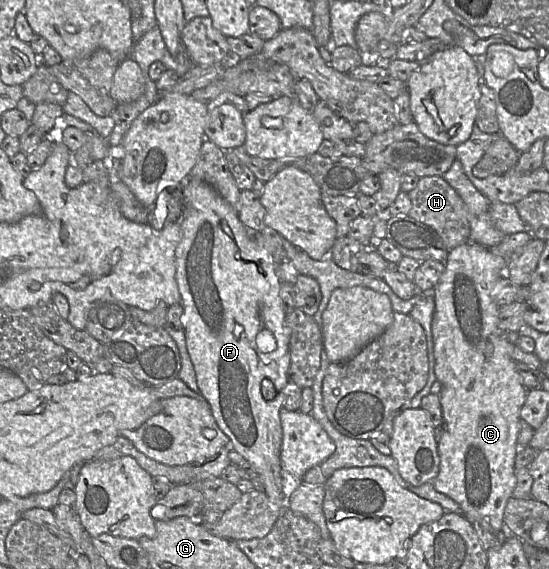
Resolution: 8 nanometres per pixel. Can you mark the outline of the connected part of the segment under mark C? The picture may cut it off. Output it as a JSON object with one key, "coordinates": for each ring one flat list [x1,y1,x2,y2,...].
{"coordinates":[[467,242,451,249,444,262,445,271,433,290,435,310,432,319,434,343,434,373,442,384,439,393,442,425,437,427,439,472,433,480,435,489,457,502,472,523,479,523,491,532,501,532,504,511,516,486,515,457,520,411,528,389,523,385,510,356,507,332,499,327,499,306,493,299,496,283,506,274,507,260,491,249]]}

